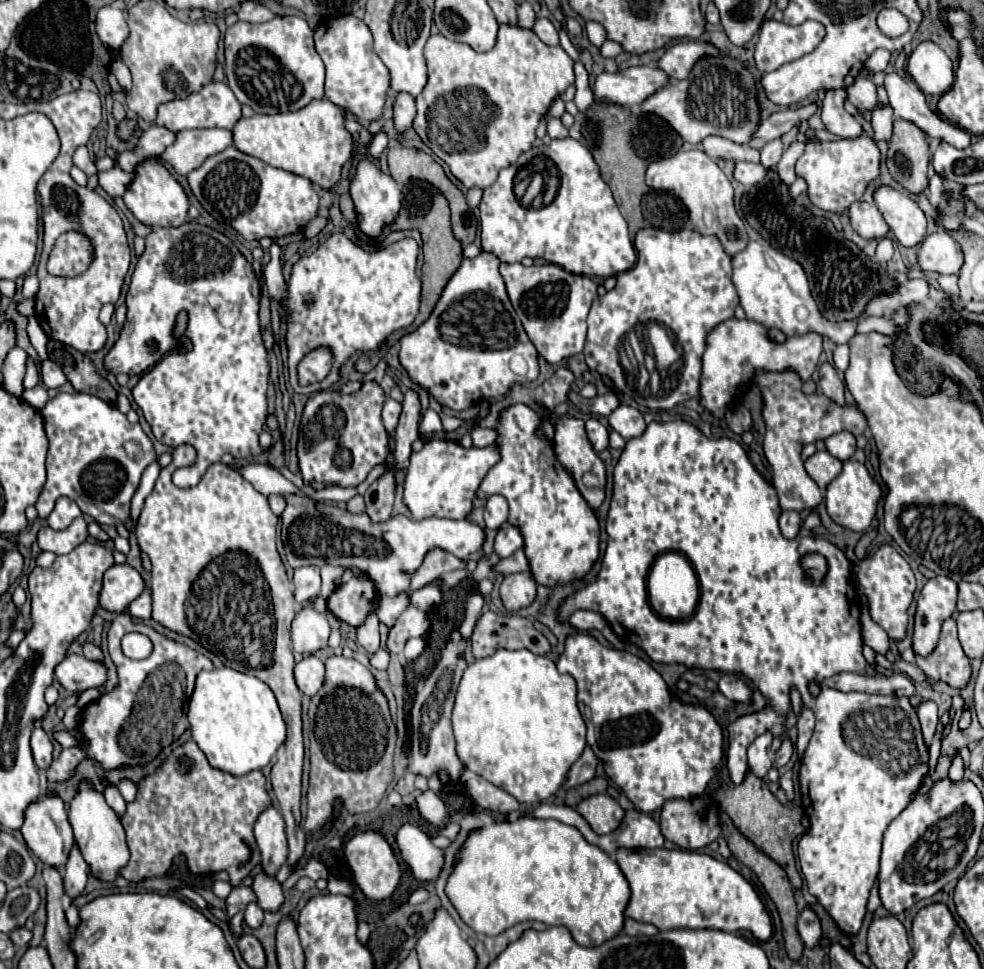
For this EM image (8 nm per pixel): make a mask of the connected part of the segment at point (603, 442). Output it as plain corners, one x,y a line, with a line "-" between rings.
596,418
586,420
586,434
596,452
602,452
608,446
608,430

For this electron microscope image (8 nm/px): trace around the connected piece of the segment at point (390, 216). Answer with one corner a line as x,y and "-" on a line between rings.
364,160
356,168
350,194
354,200
356,212
358,212
358,229
360,232
371,240
381,239
384,226
395,220
398,210
402,207
402,193
398,190
396,182
388,174
382,174
376,162

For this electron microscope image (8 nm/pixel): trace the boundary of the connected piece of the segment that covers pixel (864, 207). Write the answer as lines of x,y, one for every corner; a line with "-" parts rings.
854,202
850,206
850,222
852,222
852,228
866,240
880,240
888,234
888,224
884,222
880,210
874,206
874,204
868,204
868,202

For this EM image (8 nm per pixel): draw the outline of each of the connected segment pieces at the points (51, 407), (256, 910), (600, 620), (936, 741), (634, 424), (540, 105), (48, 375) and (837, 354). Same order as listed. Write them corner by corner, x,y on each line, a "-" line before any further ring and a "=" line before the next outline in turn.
60,392
56,398
48,400
48,404
42,408
46,434
50,440
50,450
46,458
46,470
48,480
46,486
36,502
38,518
48,518
48,514
54,510
54,504
58,498
68,496
70,500
78,502
90,502
104,510
108,516
126,522
130,516
130,500
140,484
140,476
146,470
148,464
156,460
154,448
150,438
144,434
140,424
130,424
126,420
126,414
122,414
118,408
102,402
100,398
94,398
90,394
64,394
=
250,902
246,906
246,912
244,912
244,922
250,926
250,928
260,928
262,926
262,918
264,918
264,912
262,908
256,904
256,902
=
578,610
578,612
574,612
574,614
570,616
570,624
572,624
574,628
578,628
578,630
592,630
592,628
602,630
608,622
606,622
606,618
604,618
602,614
598,614
598,612
=
936,732
932,744
929,748
929,753
930,753
930,759
929,759
929,764
930,764
930,770
927,773
927,775
924,777
925,782
930,782
932,783
931,776
935,771
935,767
938,763
938,759
940,757
940,750
941,750
941,741
943,738
942,732
=
618,406
608,416
608,424
612,430
616,430
626,440
640,436
646,430
646,422
644,422
642,414
632,406
=
500,26
498,42
490,52
474,52
466,44
434,34
426,42
424,56
428,64
428,84
416,98
418,112
414,130
466,188
488,188
502,168
514,164
522,152
530,150
540,118
552,100
574,84
574,60
560,46
546,46
532,30
520,26
=
46,360
42,364
42,384
46,388
60,388
66,382
68,380
66,380
66,376
64,376
64,372
62,372
60,366
56,366
52,360
=
846,344
844,346
836,346
836,350
834,350
834,366
840,372
844,372
848,368
848,346

